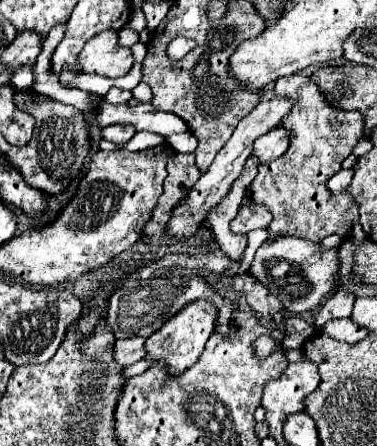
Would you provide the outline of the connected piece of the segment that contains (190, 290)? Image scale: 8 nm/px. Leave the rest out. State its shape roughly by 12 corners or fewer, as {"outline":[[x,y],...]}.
{"outline":[[165,253],[109,299],[117,339],[149,337],[204,299],[228,324],[233,303],[207,285],[231,259]]}

